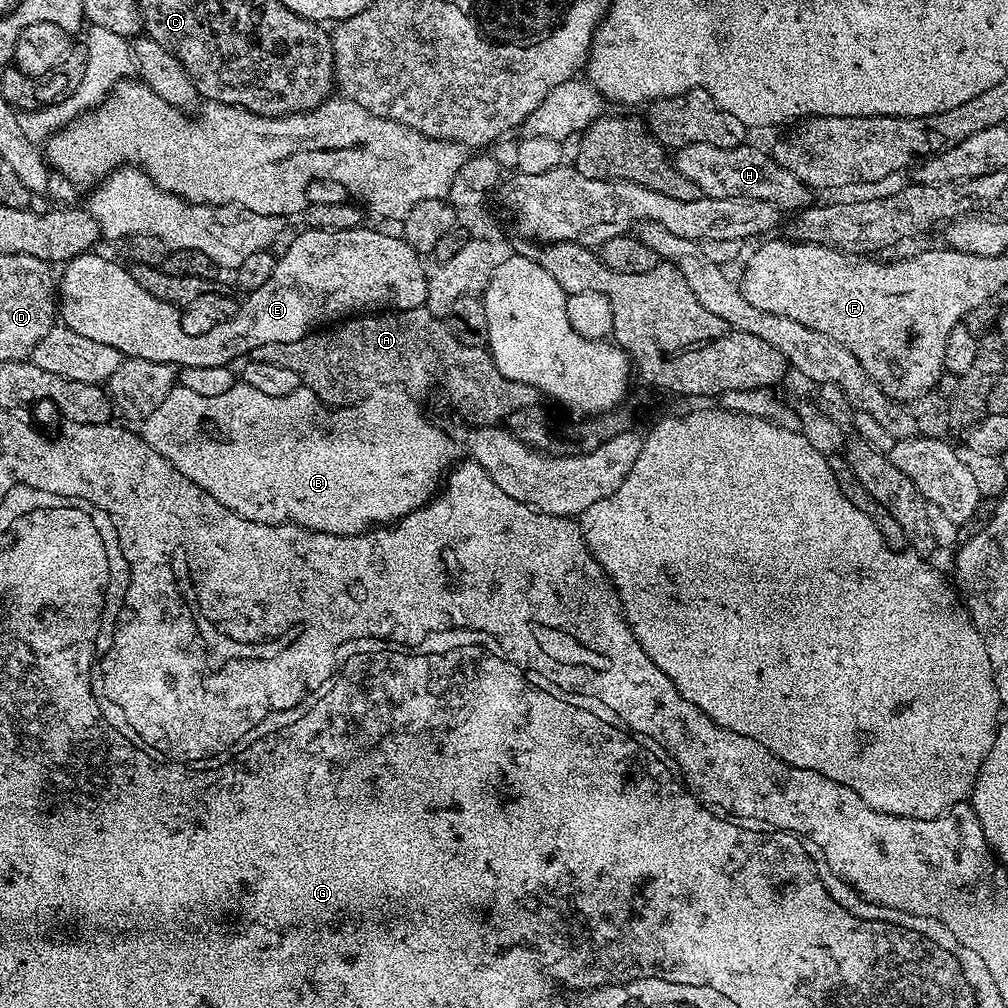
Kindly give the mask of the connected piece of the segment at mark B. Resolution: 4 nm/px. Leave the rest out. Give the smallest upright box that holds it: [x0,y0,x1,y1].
[142,382,456,536]

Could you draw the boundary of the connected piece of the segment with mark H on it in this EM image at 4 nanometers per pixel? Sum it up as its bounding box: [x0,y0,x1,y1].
[674,142,813,210]

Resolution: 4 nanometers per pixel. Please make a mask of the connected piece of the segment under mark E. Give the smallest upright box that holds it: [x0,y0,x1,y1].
[58,227,429,369]

